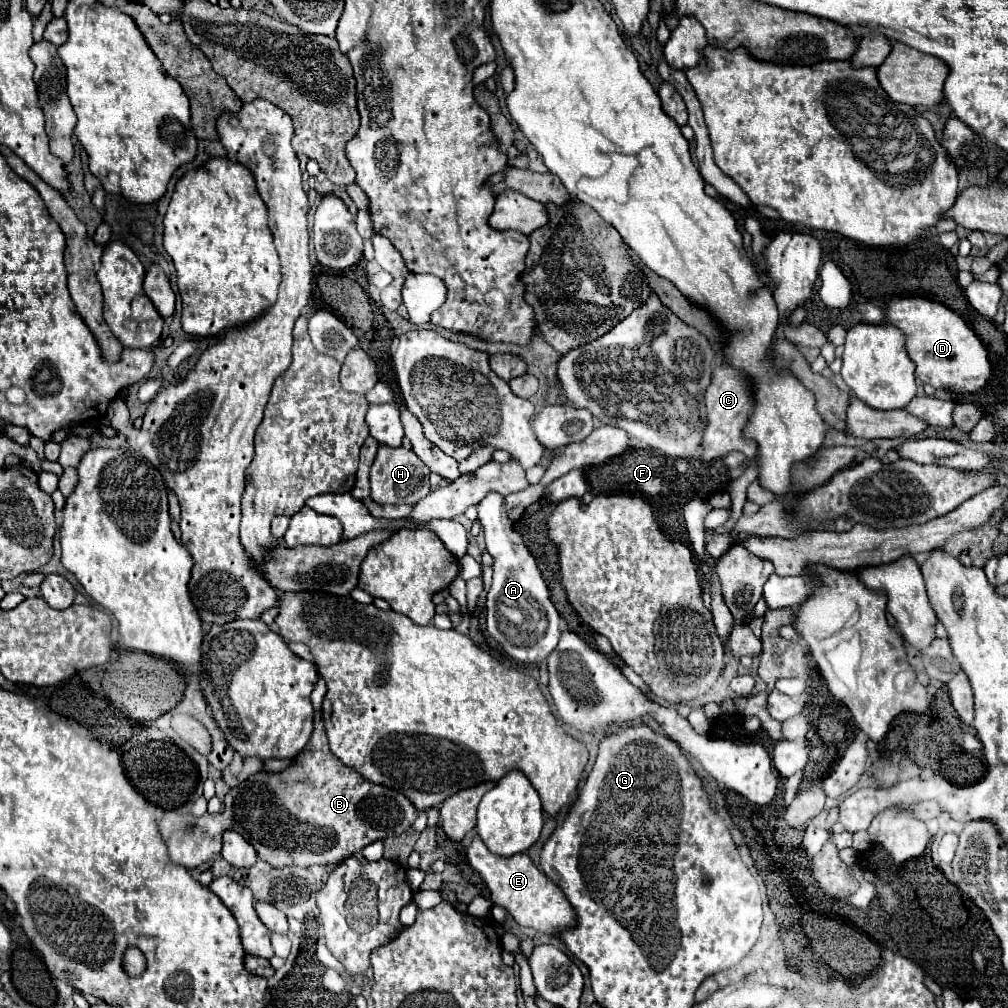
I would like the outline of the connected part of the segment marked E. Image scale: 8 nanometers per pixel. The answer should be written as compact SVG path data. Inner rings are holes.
M475 837L471 847L467 849L467 859L487 883L493 903L505 907L519 925L533 927L535 931L541 931L549 937L559 937L559 933L577 927L575 911L563 891L533 865L527 853L517 853L513 857L497 857L485 847L485 843L481 843L479 837Z

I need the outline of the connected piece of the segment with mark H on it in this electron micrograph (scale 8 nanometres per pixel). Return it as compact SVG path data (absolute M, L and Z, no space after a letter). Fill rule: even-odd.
M379 445L377 457L371 465L371 499L375 503L393 503L393 505L415 505L429 493L429 467L405 447L387 447Z

